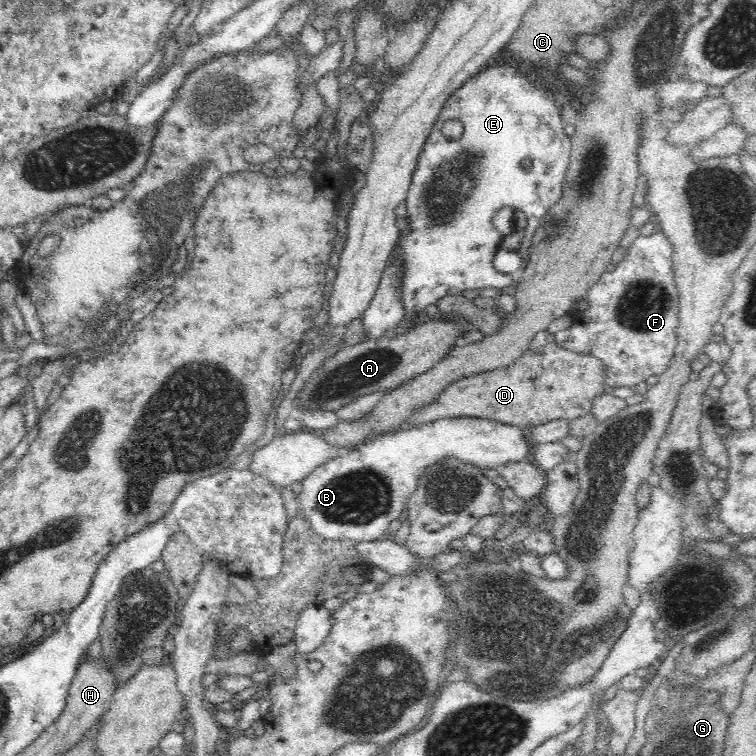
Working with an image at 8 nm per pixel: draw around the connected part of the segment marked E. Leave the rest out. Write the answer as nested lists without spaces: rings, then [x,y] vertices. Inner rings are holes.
[[[512,64],[492,66],[469,78],[444,102],[419,155],[405,198],[410,231],[400,235],[392,252],[401,260],[399,274],[404,279],[401,301],[408,314],[422,312],[426,306],[437,305],[446,296],[462,295],[466,290],[492,288],[508,291],[521,282],[528,264],[532,236],[540,226],[542,216],[563,196],[572,151],[572,139],[564,132],[559,100],[554,98],[556,94],[548,87],[534,84],[528,81],[522,69],[514,68]],[[448,120],[462,122],[464,131],[459,140],[449,140],[442,134],[442,126]],[[504,206],[522,211],[528,224],[518,249],[522,258],[520,268],[510,274],[498,272],[493,265],[503,239],[502,233],[495,230],[493,221],[496,212]]]

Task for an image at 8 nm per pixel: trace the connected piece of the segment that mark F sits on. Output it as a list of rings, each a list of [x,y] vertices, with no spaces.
[[[660,230],[649,237],[639,236],[627,249],[625,257],[622,259],[622,262],[619,262],[612,272],[605,272],[599,278],[599,280],[593,284],[592,288],[588,290],[588,294],[585,299],[588,301],[588,308],[584,312],[578,314],[578,319],[574,321],[572,319],[572,325],[564,330],[559,330],[555,332],[555,341],[560,347],[571,350],[572,352],[581,354],[581,355],[592,355],[600,359],[605,366],[606,376],[604,376],[604,384],[608,389],[614,389],[619,386],[627,386],[633,388],[639,382],[644,382],[649,376],[660,376],[668,370],[672,358],[674,358],[675,348],[676,348],[676,330],[678,328],[678,290],[676,290],[674,270],[672,270],[673,262],[673,248],[668,241],[666,234]]]

